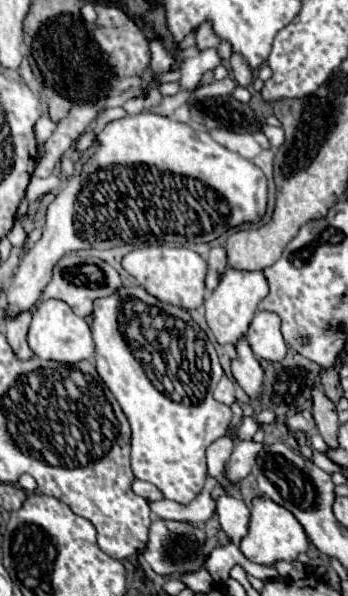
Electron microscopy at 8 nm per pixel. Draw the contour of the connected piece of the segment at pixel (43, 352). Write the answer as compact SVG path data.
M42 300L40 306L32 312L32 322L28 330L28 344L32 352L42 360L58 360L58 362L70 362L76 364L80 360L88 360L94 356L94 342L90 326L84 322L84 318L76 316L68 304L62 300Z

